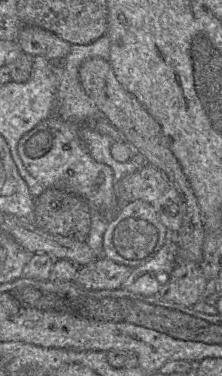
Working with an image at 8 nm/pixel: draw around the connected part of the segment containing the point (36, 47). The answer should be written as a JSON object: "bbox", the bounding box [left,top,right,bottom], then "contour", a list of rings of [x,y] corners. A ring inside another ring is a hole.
{"bbox":[18,26,72,63],"contour":[[[26,26],[18,34],[19,50],[35,57],[43,56],[53,63],[62,61],[72,44],[55,33],[37,26]]]}

